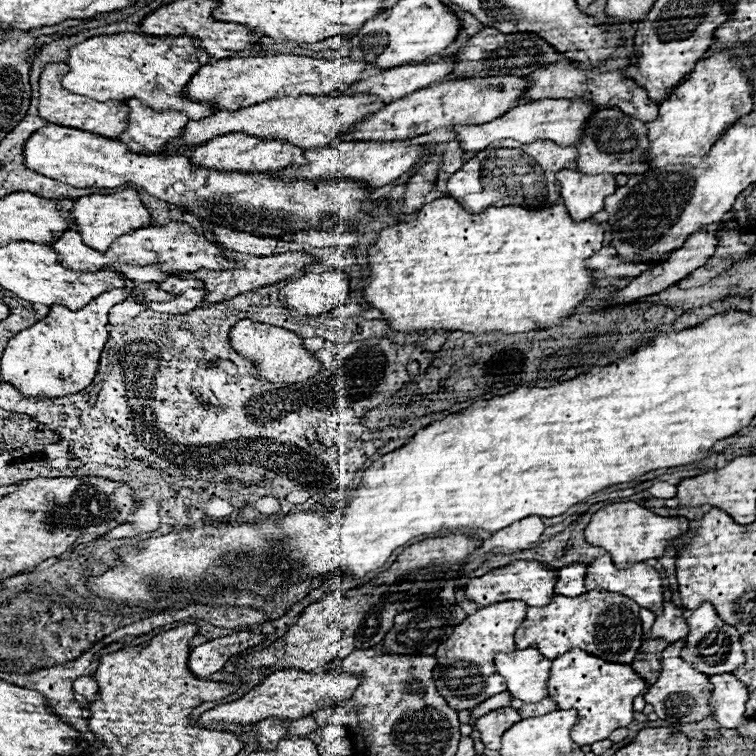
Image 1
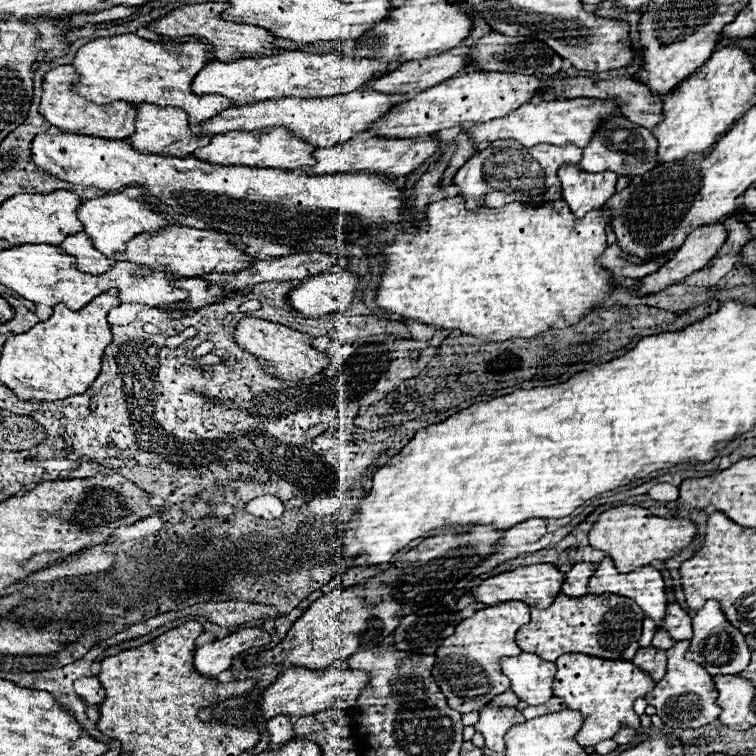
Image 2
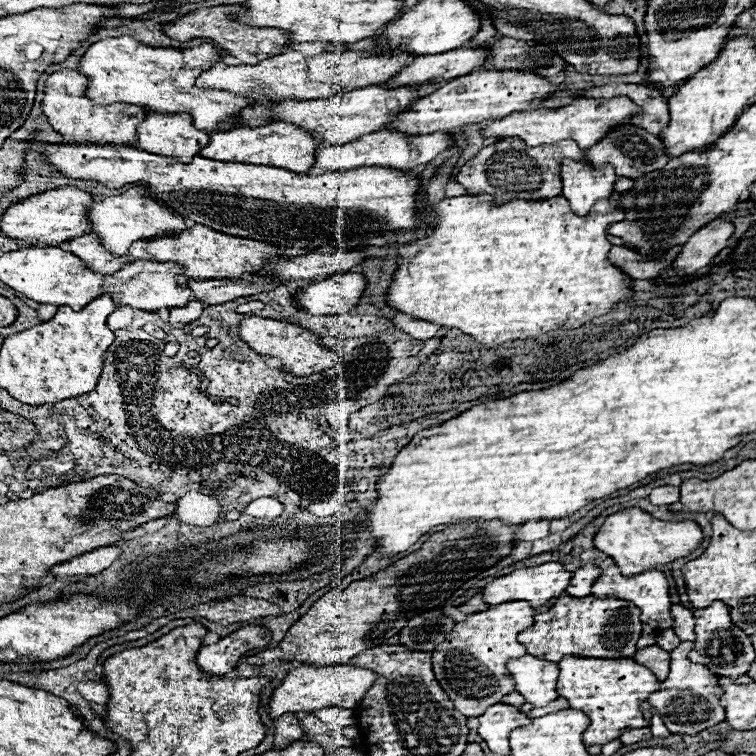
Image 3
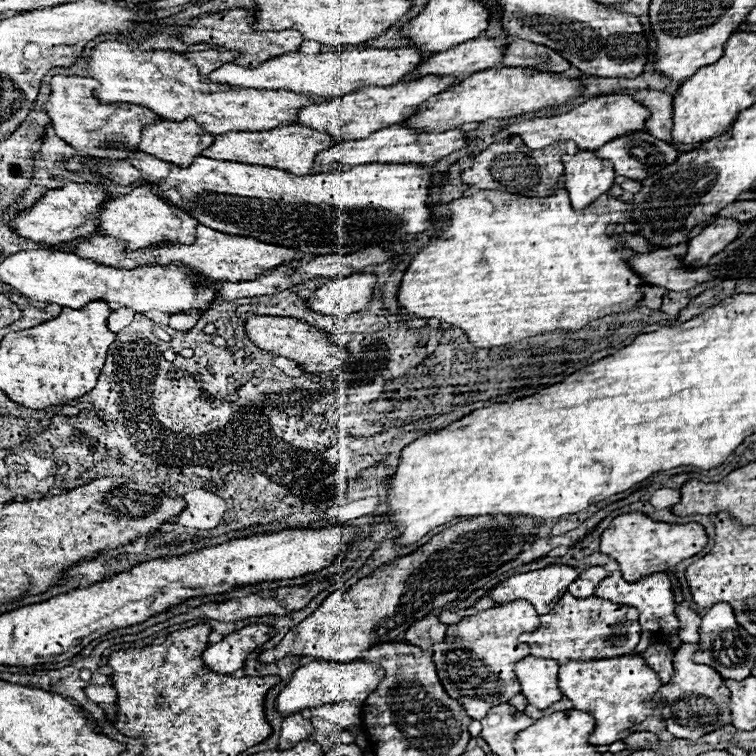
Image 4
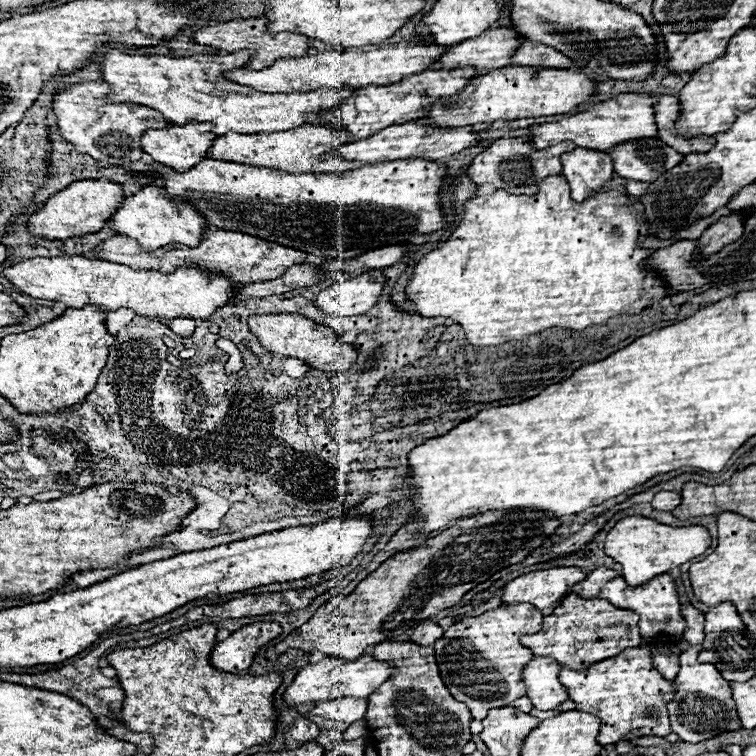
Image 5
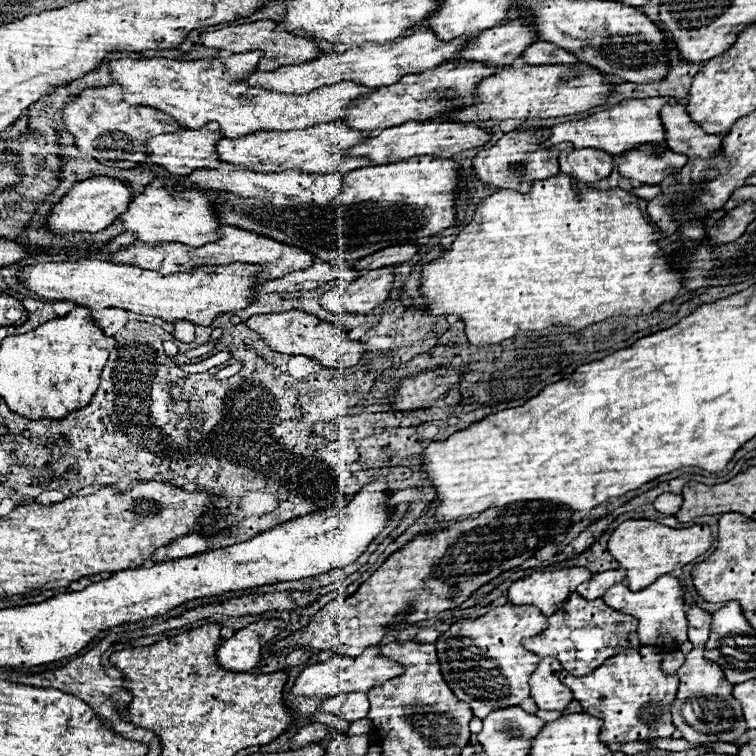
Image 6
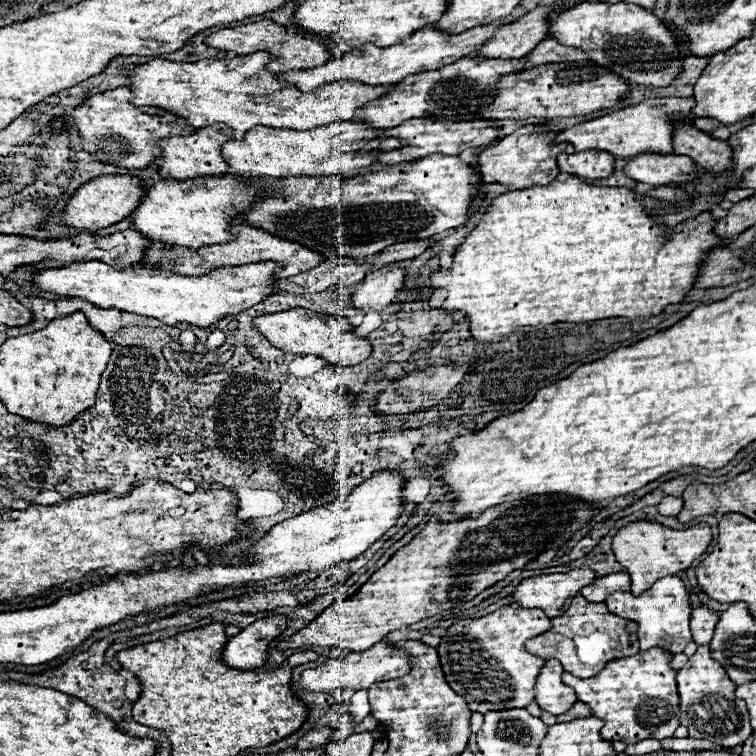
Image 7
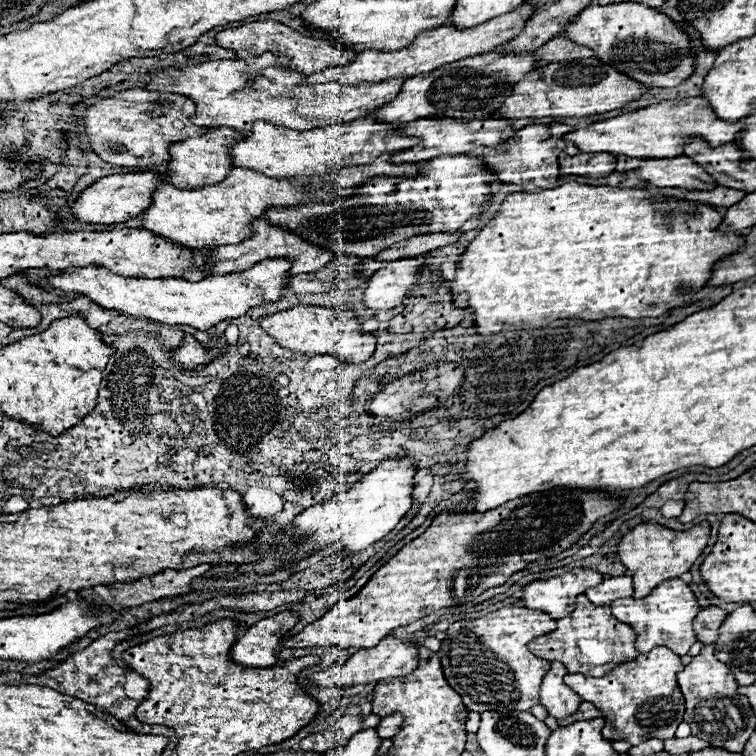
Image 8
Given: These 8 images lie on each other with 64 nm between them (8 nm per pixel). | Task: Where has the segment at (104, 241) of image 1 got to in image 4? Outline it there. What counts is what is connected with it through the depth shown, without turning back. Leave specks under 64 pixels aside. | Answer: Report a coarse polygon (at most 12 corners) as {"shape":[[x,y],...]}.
{"shape":[[152,186],[108,200],[98,230],[126,250],[190,244],[198,222]]}

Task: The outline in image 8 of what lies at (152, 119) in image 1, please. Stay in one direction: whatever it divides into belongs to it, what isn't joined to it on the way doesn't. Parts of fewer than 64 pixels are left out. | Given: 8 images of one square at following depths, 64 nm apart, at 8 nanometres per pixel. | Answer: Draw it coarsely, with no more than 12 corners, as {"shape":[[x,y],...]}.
{"shape":[[210,128],[170,144],[168,182],[180,188],[228,176],[228,146],[246,136]]}

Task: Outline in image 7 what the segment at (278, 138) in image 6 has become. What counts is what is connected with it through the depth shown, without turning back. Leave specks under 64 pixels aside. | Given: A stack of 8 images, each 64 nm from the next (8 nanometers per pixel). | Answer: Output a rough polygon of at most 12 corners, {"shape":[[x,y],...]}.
{"shape":[[366,124],[252,128],[222,144],[232,172],[332,176],[368,168]]}

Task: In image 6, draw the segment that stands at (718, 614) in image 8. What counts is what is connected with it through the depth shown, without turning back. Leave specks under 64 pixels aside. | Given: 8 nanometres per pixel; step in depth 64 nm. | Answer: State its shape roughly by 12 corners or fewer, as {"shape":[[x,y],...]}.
{"shape":[[694,606],[688,616],[688,640],[704,644],[710,634],[710,614]]}

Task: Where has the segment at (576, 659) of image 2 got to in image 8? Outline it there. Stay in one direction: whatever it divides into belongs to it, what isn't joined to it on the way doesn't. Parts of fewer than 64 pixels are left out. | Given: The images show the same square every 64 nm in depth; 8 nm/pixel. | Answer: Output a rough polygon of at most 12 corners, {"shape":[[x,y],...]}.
{"shape":[[664,646],[602,678],[564,682],[606,720],[606,740],[668,740],[684,716]]}

